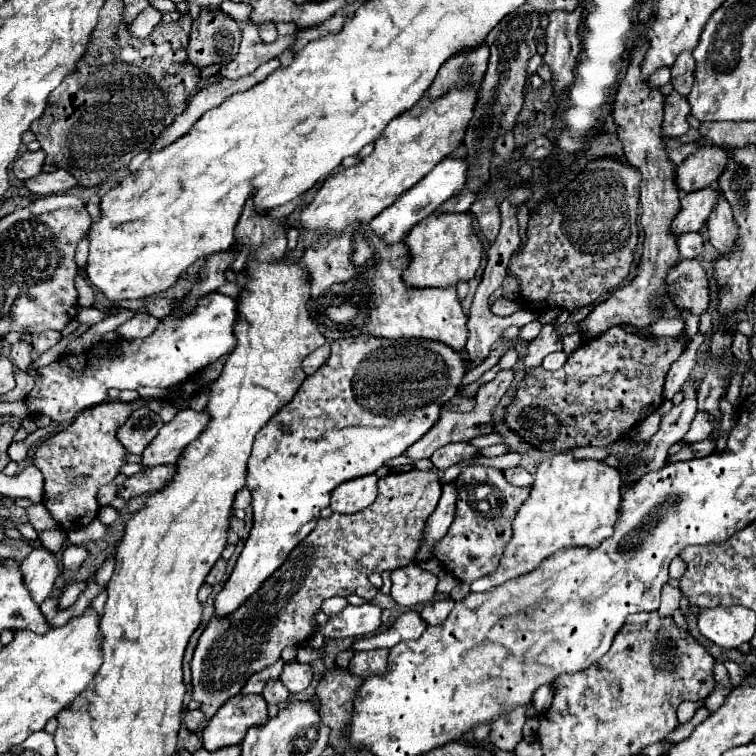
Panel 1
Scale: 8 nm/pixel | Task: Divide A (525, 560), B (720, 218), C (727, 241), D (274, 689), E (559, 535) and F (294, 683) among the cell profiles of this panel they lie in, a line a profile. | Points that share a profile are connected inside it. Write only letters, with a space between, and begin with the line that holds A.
A E
B C
D
F

